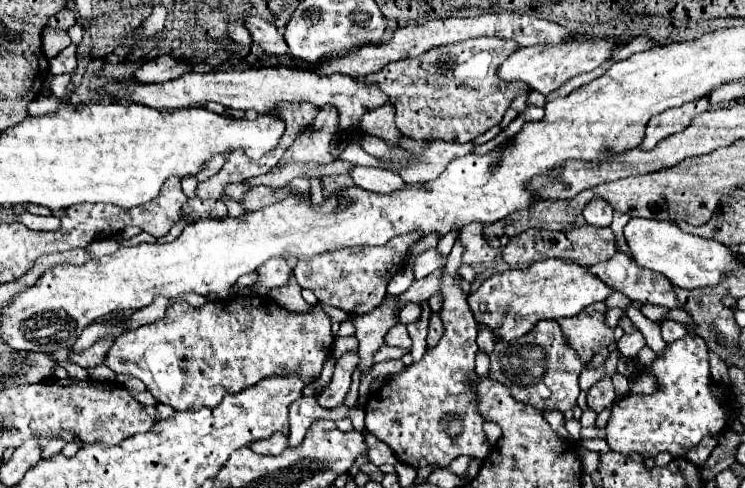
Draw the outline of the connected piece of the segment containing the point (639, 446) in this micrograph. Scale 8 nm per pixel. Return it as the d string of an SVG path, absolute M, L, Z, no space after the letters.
M689 335L679 341L673 341L665 347L661 355L655 355L653 363L649 365L651 375L657 381L657 391L651 395L639 395L639 393L627 393L621 397L613 409L611 417L607 421L607 443L611 451L619 451L621 455L639 455L643 461L655 459L659 453L669 453L671 457L685 457L685 453L701 443L703 437L719 437L723 429L729 425L729 403L721 401L713 395L713 379L709 375L709 361L707 361L707 345L699 335Z

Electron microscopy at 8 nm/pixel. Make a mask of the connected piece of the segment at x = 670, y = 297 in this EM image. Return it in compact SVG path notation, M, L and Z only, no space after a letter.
M617 251L609 261L593 265L591 271L613 289L625 293L631 301L683 309L671 281L661 273L651 273L651 269L639 269L639 265L631 261L631 255Z

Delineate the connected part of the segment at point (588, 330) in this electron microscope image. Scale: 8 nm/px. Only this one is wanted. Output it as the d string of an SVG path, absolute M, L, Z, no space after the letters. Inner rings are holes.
M605 303L591 305L575 317L559 319L567 343L579 353L579 357L595 367L601 365L609 353L607 345L613 345L613 329L603 323Z

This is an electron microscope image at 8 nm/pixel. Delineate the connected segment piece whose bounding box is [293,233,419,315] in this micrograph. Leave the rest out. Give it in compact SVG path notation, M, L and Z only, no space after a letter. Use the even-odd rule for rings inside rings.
M419 233L393 237L383 247L351 247L335 253L325 253L313 259L299 259L293 273L297 283L305 289L311 289L321 303L339 307L345 313L363 315L383 301L387 283L395 277L397 271L405 267L407 249L415 241L419 241Z

